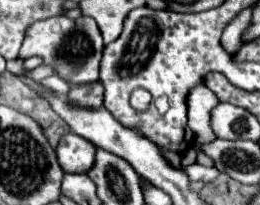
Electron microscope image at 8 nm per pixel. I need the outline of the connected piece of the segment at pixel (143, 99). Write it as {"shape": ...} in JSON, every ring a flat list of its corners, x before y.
{"shape":[[140,90,140,92,133,91,130,104,136,110,146,110,150,106,150,94,146,90]]}

